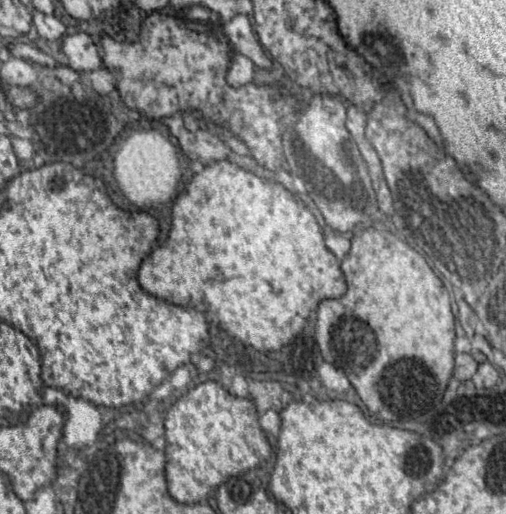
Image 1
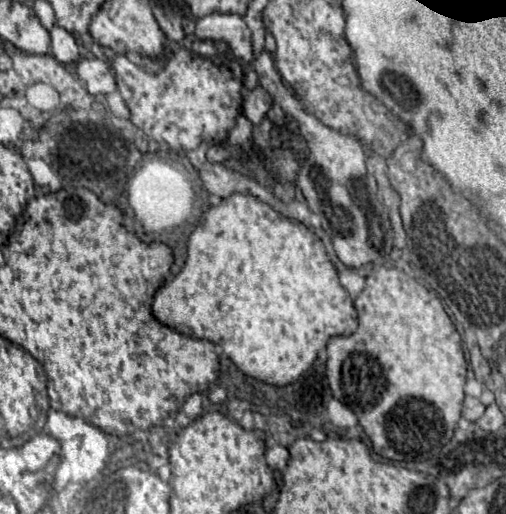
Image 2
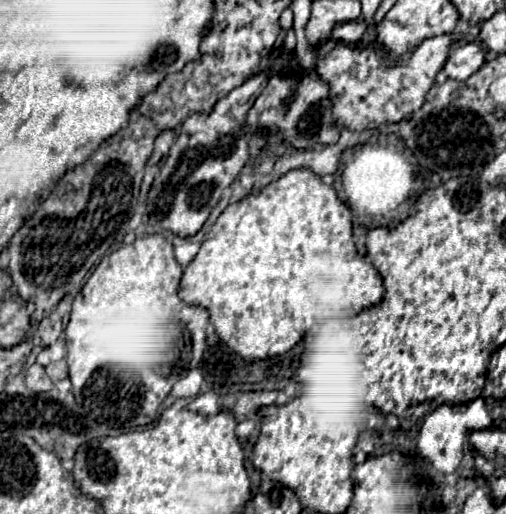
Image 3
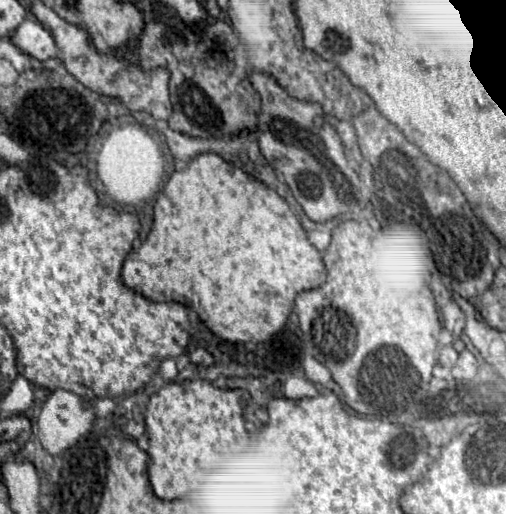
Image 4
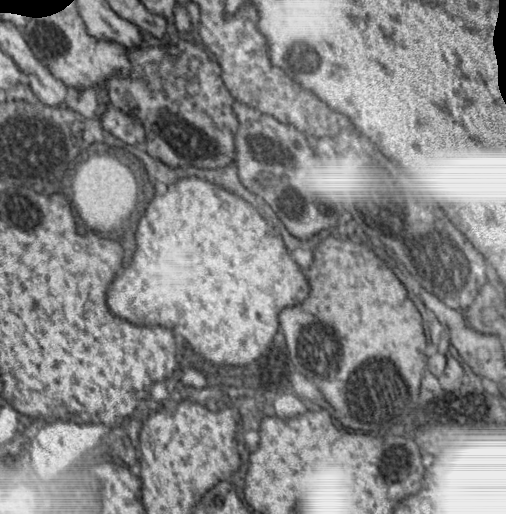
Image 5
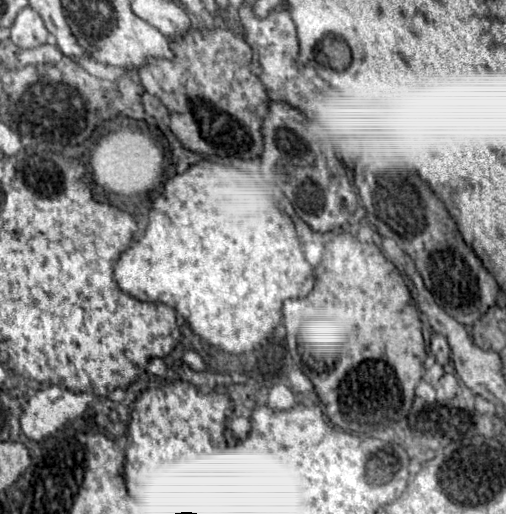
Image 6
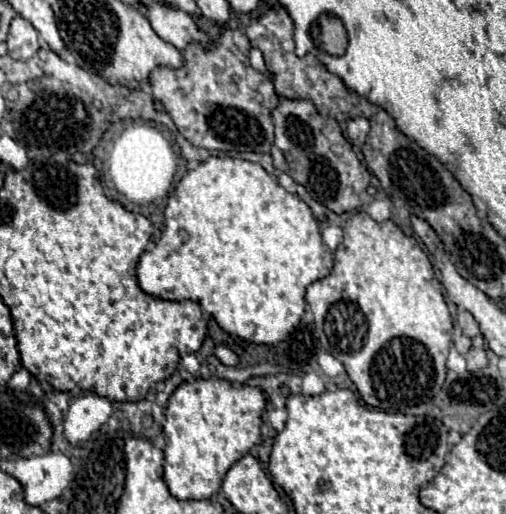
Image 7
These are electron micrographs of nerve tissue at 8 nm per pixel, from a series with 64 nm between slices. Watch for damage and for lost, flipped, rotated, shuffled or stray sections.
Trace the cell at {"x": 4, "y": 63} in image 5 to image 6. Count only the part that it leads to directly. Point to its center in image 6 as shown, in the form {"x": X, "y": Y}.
{"x": 30, "y": 31}

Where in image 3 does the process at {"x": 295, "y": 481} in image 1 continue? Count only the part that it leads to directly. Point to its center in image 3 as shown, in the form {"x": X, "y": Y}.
{"x": 165, "y": 492}

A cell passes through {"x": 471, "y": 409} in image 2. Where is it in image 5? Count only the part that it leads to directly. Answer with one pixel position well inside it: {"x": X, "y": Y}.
{"x": 436, "y": 365}

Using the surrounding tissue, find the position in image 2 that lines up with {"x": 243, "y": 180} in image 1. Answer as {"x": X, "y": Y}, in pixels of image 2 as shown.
{"x": 259, "y": 214}

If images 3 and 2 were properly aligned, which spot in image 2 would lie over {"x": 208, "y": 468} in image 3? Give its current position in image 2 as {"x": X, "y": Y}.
{"x": 316, "y": 496}

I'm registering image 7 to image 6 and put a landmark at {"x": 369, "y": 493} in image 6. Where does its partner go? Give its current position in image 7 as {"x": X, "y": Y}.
{"x": 409, "y": 470}

